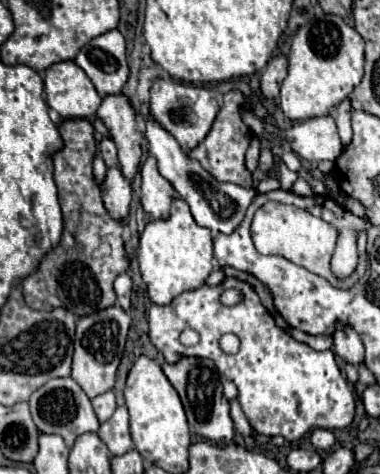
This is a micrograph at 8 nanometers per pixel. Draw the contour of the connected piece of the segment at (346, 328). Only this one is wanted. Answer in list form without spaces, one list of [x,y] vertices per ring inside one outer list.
[[[338,323],[332,339],[334,339],[334,353],[340,355],[344,361],[348,361],[352,365],[360,365],[364,361],[362,341],[350,325]]]

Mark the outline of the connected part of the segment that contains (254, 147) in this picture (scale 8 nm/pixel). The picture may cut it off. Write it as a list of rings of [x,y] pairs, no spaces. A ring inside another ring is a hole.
[[[254,137],[246,151],[246,169],[248,171],[254,171],[258,167],[258,155],[260,155],[260,141]]]

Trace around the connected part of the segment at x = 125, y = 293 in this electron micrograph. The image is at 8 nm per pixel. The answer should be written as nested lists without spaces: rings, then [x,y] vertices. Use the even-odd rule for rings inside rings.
[[[122,273],[122,275],[116,277],[116,281],[114,281],[114,291],[116,291],[116,295],[118,295],[118,301],[116,301],[116,303],[118,303],[124,311],[128,311],[128,309],[130,309],[130,297],[132,297],[132,279],[130,279],[128,273]]]

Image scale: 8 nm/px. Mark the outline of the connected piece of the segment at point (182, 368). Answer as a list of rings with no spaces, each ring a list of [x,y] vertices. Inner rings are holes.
[[[180,357],[180,361],[176,361],[176,363],[164,363],[162,371],[166,373],[168,381],[172,383],[172,387],[178,391],[178,395],[182,399],[192,433],[200,435],[204,439],[222,443],[222,445],[230,443],[234,437],[234,425],[232,425],[230,413],[228,413],[230,405],[222,393],[220,373],[218,373],[216,365],[210,359],[202,359],[202,357]]]

